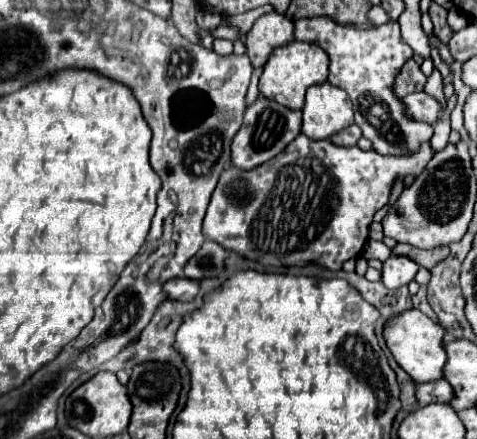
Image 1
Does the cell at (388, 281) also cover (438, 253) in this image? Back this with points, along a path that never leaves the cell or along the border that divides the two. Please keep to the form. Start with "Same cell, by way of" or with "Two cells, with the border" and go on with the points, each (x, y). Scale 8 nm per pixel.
Two cells, with the border (392, 254), (404, 255), (405, 257), (409, 257), (409, 259), (415, 261), (417, 265), (420, 265), (420, 267)

